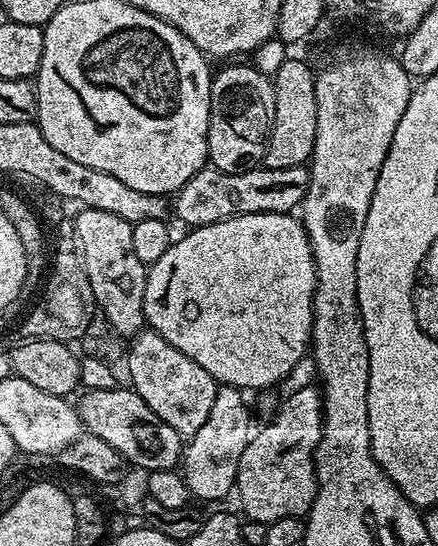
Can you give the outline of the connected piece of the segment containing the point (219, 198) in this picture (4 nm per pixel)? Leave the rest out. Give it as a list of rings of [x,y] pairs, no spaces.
[[[207,166],[201,168],[183,188],[178,189],[172,200],[172,212],[191,229],[203,228],[216,222],[224,222],[233,216],[257,212],[293,213],[306,197],[310,185],[310,170],[306,166],[249,168],[240,174],[228,174]]]

